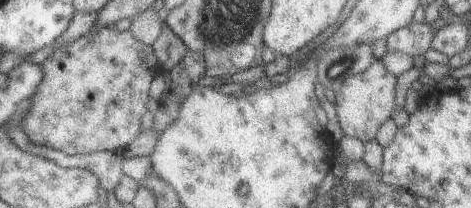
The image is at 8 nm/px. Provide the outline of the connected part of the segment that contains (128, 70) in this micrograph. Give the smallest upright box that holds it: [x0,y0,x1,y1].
[18,26,161,156]

